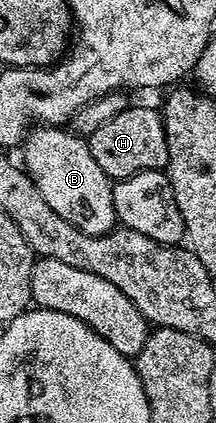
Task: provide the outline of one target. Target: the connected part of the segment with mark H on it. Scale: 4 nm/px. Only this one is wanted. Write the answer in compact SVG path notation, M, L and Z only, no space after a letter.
M130 106L123 114L115 114L111 122L99 126L95 134L87 138L95 162L103 166L110 180L116 182L134 176L137 172L161 170L169 163L169 139L165 133L165 117L153 108Z

